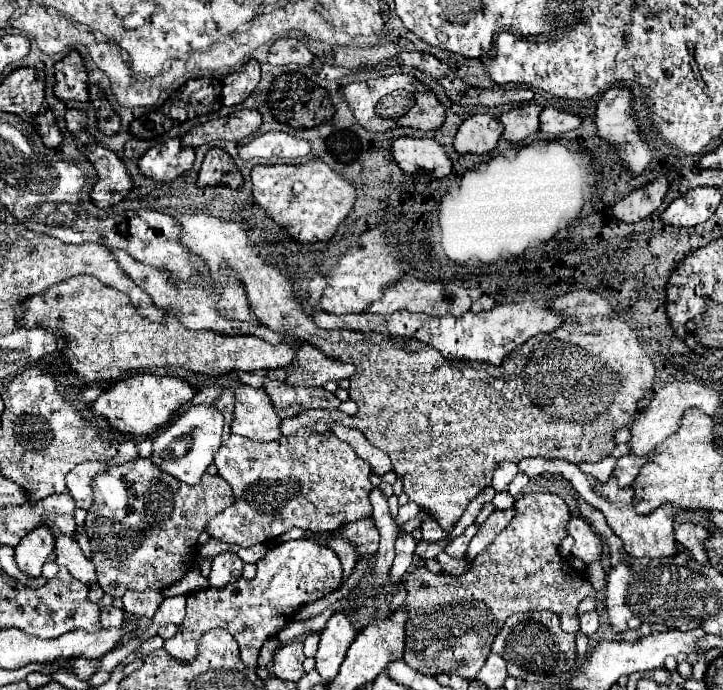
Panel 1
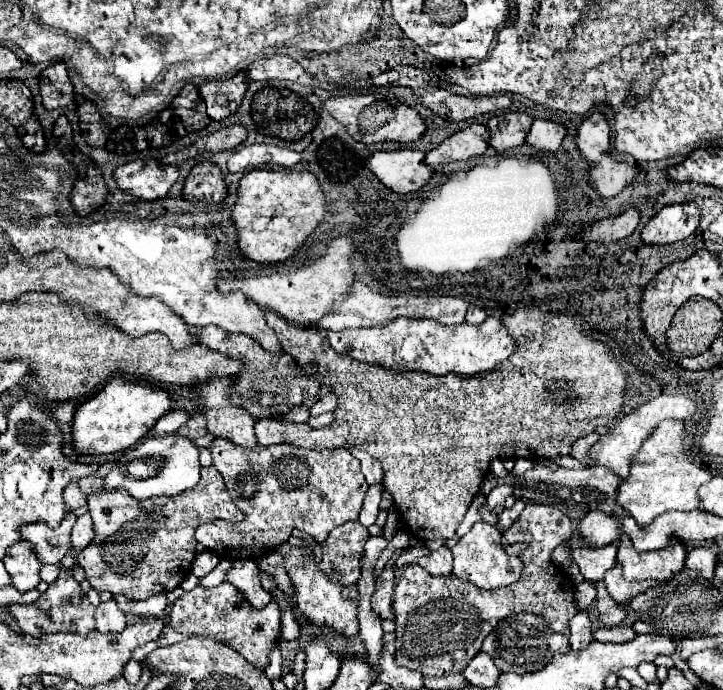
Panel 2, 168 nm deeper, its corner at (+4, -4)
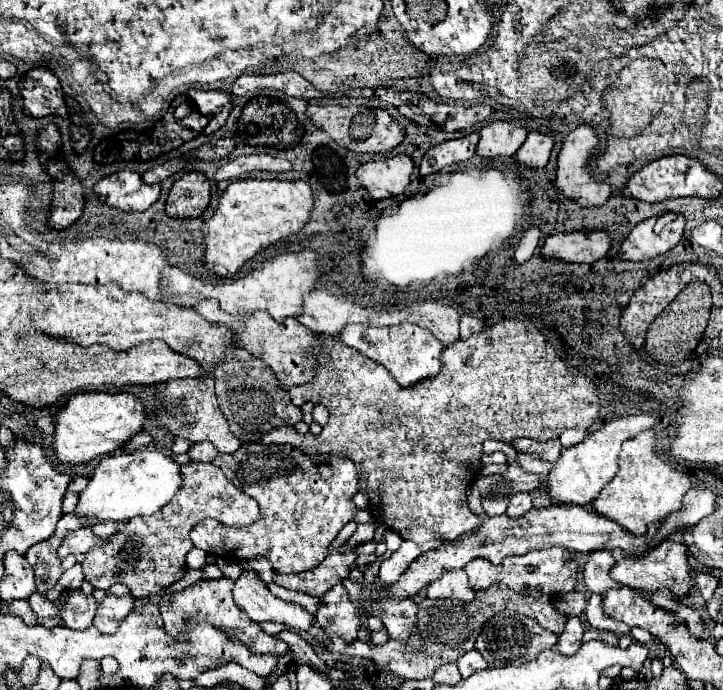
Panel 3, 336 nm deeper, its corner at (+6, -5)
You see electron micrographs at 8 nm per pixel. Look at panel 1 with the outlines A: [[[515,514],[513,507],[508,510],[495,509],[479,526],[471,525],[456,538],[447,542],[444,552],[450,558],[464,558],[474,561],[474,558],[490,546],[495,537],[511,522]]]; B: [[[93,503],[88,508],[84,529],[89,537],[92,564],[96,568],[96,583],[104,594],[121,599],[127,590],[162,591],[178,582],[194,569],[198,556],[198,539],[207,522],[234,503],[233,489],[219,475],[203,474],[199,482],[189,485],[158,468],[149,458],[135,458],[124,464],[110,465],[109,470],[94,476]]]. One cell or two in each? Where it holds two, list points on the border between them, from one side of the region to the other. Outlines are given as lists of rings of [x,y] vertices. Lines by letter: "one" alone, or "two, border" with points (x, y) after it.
A: two, border (478, 526), (466, 546), (465, 556)
B: one

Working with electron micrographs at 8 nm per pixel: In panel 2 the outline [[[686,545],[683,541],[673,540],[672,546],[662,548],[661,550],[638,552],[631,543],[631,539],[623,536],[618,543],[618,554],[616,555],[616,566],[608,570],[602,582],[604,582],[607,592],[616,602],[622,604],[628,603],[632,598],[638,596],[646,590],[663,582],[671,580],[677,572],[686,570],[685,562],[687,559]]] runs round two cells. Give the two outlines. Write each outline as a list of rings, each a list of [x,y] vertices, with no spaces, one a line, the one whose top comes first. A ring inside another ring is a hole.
[[[623,536],[618,543],[616,563],[622,566],[623,578],[629,582],[654,580],[663,583],[686,570],[687,552],[686,545],[678,540],[673,540],[668,548],[638,552],[631,539]]]
[[[618,563],[605,573],[602,582],[604,582],[609,595],[620,605],[626,604],[642,592],[662,584],[662,582],[654,580],[629,582],[623,578],[622,566]]]

